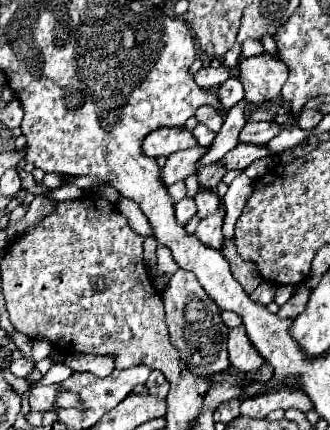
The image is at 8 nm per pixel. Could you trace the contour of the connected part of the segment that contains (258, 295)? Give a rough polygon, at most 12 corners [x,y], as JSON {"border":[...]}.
{"border":[[263,283],[253,291],[251,299],[263,305],[273,303],[277,285]]}

